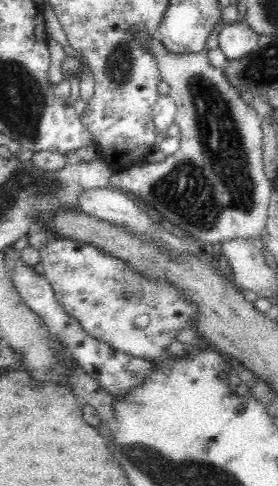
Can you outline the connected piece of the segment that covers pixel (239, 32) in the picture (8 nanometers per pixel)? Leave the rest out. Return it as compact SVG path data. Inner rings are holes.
M235 21L222 27L218 35L219 47L228 61L249 53L258 44L259 37L247 22Z

